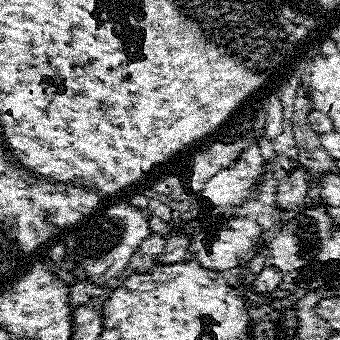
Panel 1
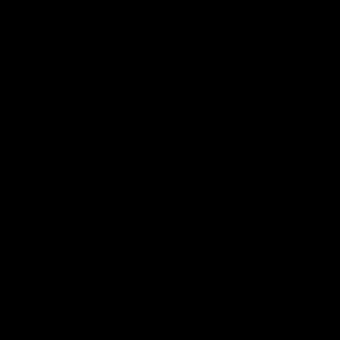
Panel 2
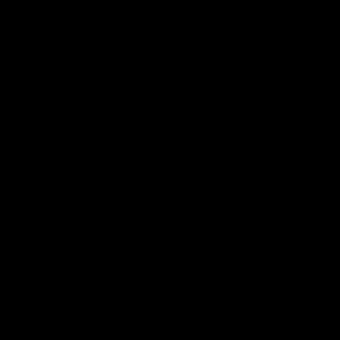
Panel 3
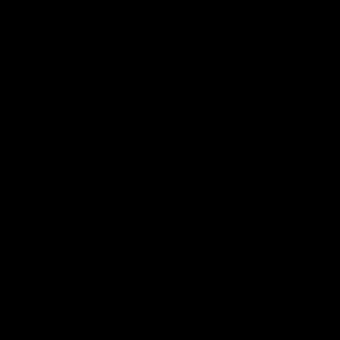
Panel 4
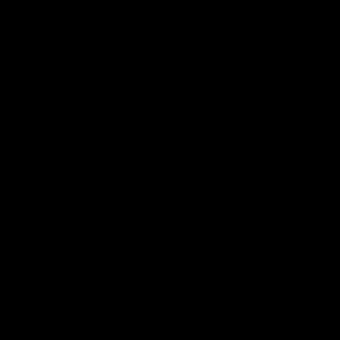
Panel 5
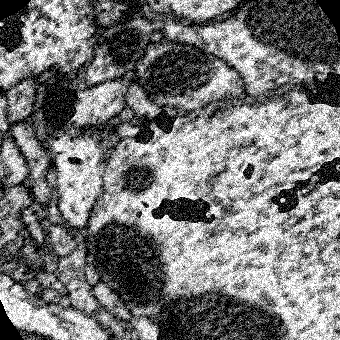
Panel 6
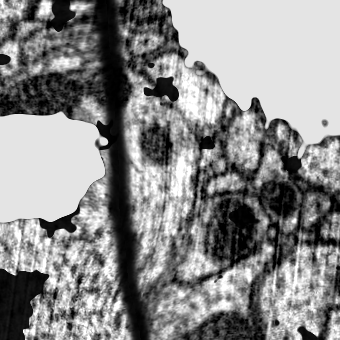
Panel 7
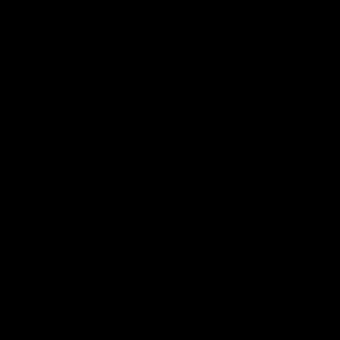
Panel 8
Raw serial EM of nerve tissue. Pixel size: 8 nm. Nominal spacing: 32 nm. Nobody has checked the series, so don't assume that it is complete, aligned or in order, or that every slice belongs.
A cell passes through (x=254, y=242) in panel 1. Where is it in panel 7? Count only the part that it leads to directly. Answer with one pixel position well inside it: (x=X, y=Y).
(x=245, y=136)

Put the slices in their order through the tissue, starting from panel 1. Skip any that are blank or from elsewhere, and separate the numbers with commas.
1, 7, 6

